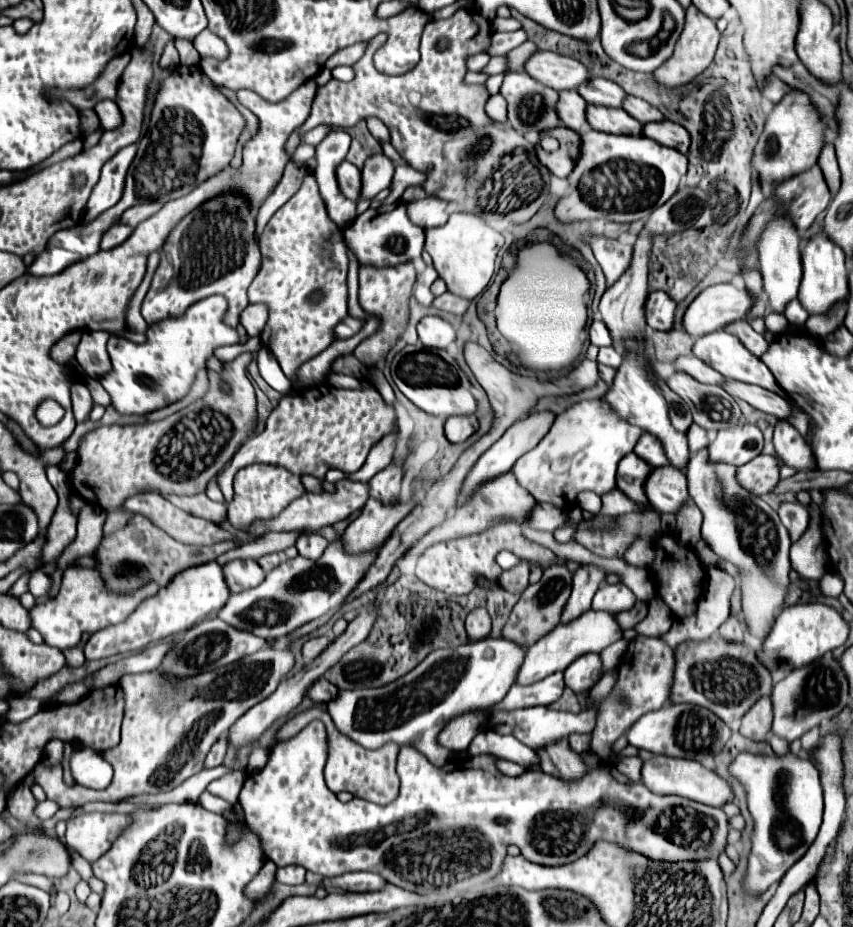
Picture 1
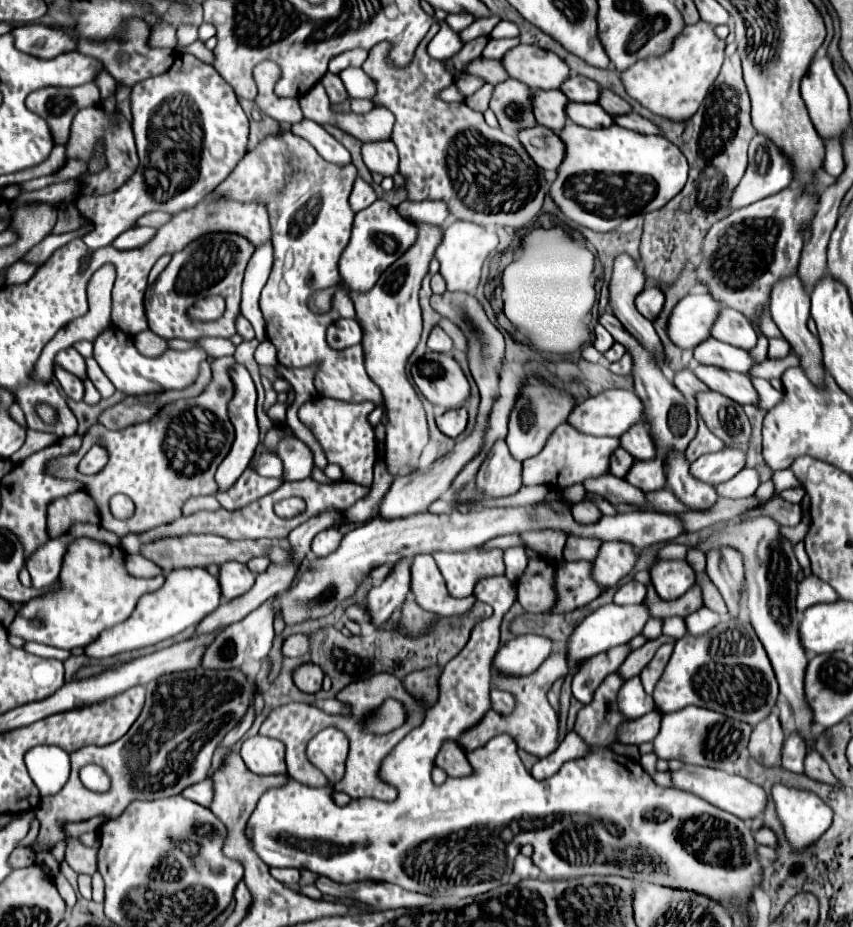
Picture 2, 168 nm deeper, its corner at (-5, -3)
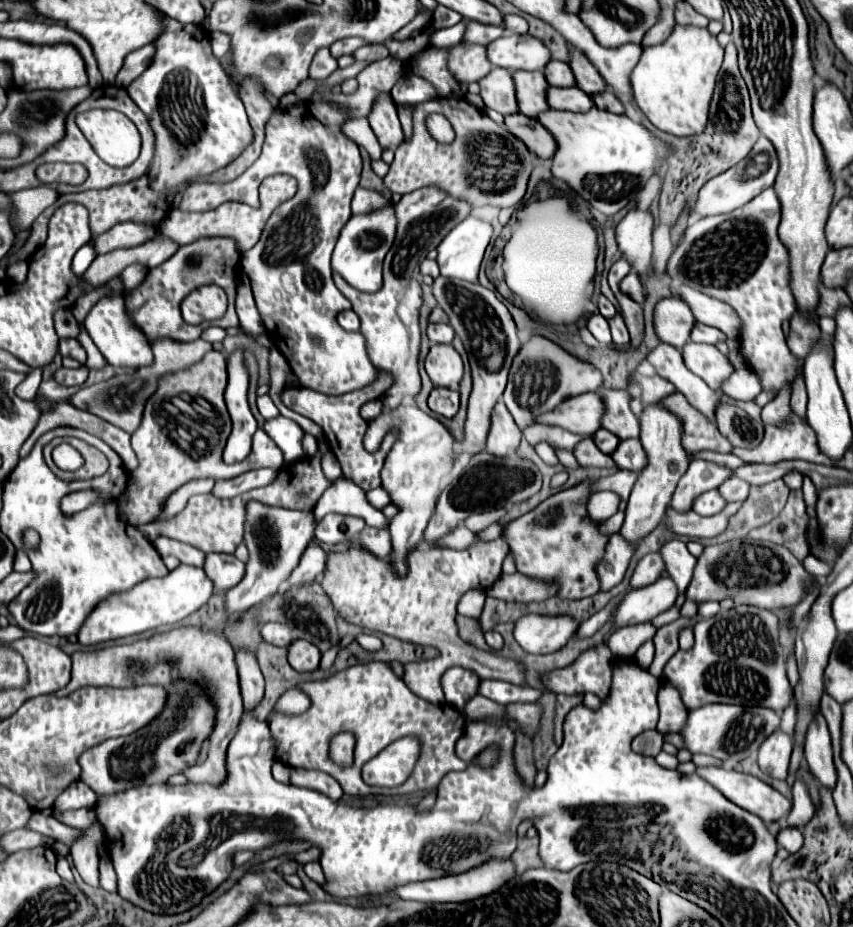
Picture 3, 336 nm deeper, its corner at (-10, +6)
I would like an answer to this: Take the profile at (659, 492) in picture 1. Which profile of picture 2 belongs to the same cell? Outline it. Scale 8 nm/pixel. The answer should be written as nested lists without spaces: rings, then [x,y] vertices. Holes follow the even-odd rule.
[[[652,459],[652,461],[634,461],[630,473],[626,475],[626,481],[644,493],[650,491],[660,491],[666,487],[666,471],[664,471],[664,461]]]

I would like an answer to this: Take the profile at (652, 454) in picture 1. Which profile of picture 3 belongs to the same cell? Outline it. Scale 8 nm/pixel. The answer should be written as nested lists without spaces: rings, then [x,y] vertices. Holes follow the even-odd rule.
[[[599,390],[603,396],[603,402],[607,402],[607,416],[603,416],[603,428],[625,438],[639,438],[639,420],[633,416],[629,402],[631,396],[625,390]]]

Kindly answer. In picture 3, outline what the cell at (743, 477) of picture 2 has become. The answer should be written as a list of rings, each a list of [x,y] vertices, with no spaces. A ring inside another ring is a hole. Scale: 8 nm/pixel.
[[[729,478],[719,486],[719,494],[725,502],[743,502],[749,494],[749,484],[739,478]]]

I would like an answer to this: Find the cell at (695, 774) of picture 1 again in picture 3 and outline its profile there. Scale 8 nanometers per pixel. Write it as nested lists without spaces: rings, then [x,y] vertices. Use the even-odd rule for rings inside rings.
[[[697,768],[697,774],[713,784],[727,800],[753,812],[765,824],[781,820],[791,810],[791,798],[779,794],[755,776],[735,772],[731,768]]]

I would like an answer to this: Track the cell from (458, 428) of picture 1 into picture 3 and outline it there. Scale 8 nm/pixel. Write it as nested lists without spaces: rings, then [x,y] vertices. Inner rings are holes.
[[[433,388],[429,394],[429,408],[435,414],[453,418],[459,410],[459,392],[449,388]]]

